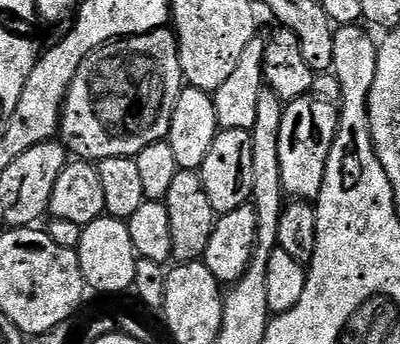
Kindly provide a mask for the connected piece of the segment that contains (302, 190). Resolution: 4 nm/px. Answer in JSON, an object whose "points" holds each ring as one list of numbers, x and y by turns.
{"points":[[307,96,285,103,280,120,280,176,282,191,294,200,317,199,324,184,332,140,338,131,339,107,322,98]]}

